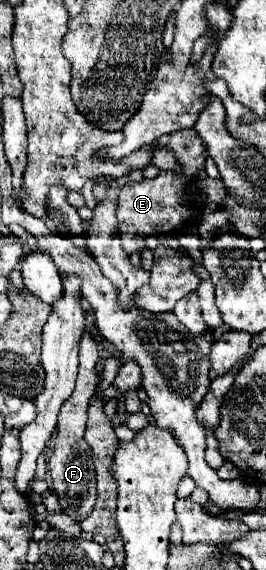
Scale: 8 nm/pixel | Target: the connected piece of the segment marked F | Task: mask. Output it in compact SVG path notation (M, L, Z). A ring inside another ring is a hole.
M90 332L80 340L80 370L76 378L76 388L72 396L64 402L60 416L58 416L58 430L54 440L54 452L48 460L48 472L52 480L52 492L58 494L58 502L64 514L68 514L72 520L82 522L80 518L88 516L94 510L96 502L96 474L94 474L94 462L92 462L92 450L84 442L84 430L86 430L86 412L88 412L88 400L96 392L98 376L96 376L96 360L98 360L98 348L92 340ZM82 512L82 514L80 514Z

